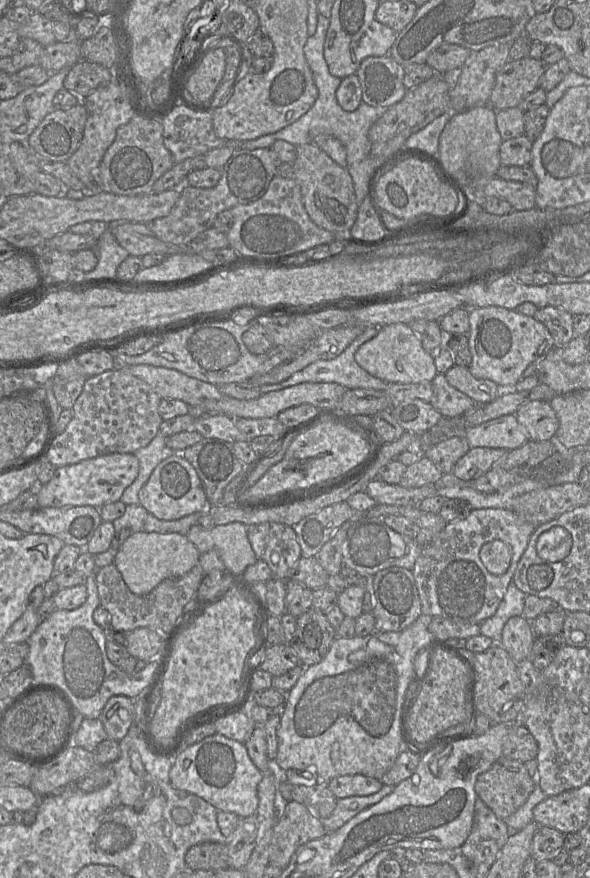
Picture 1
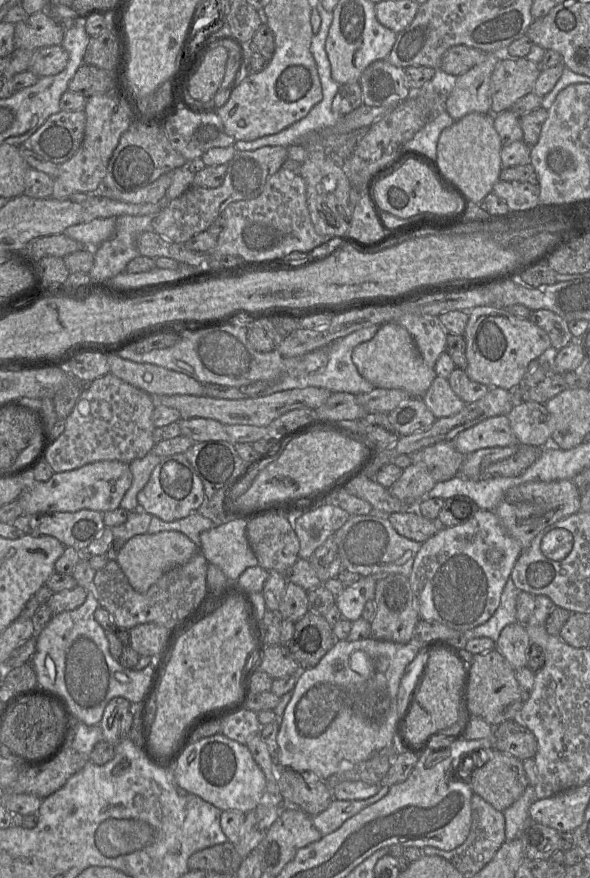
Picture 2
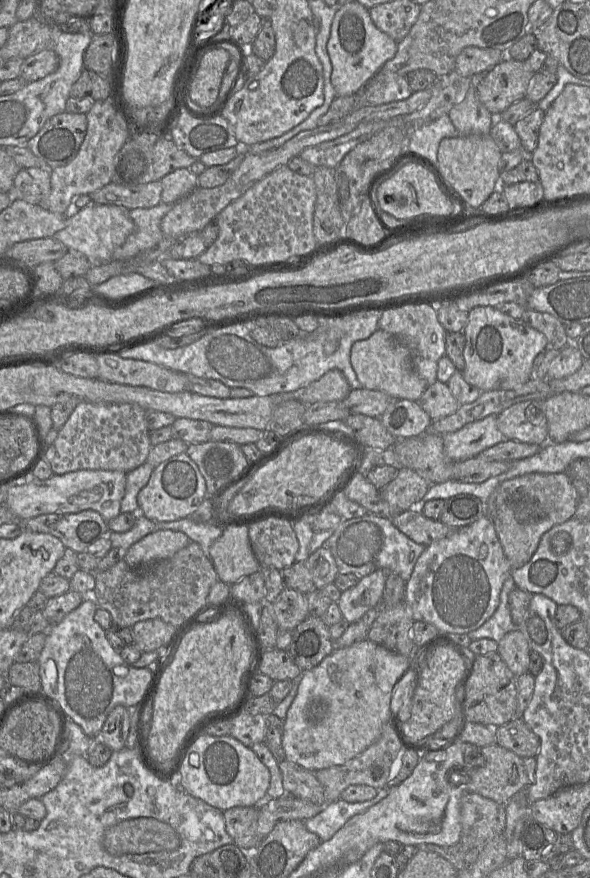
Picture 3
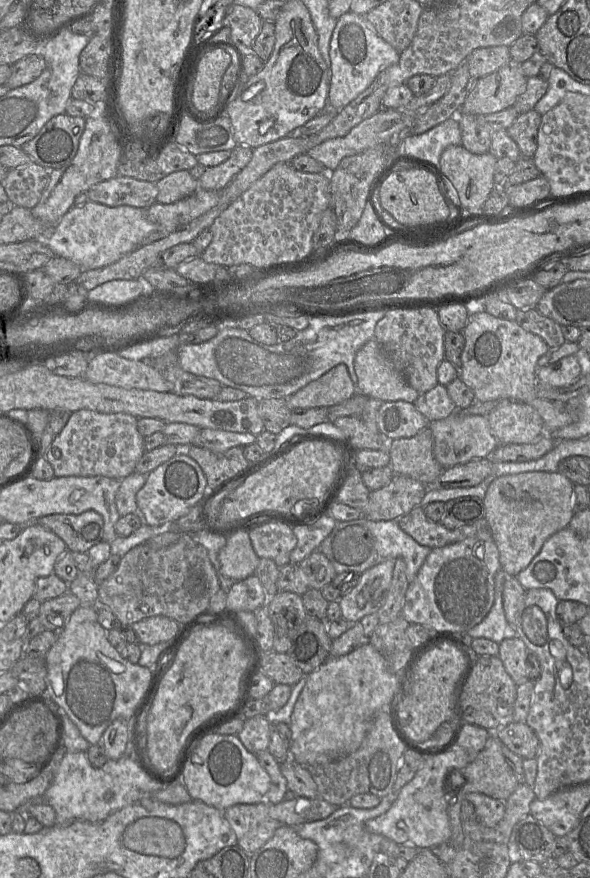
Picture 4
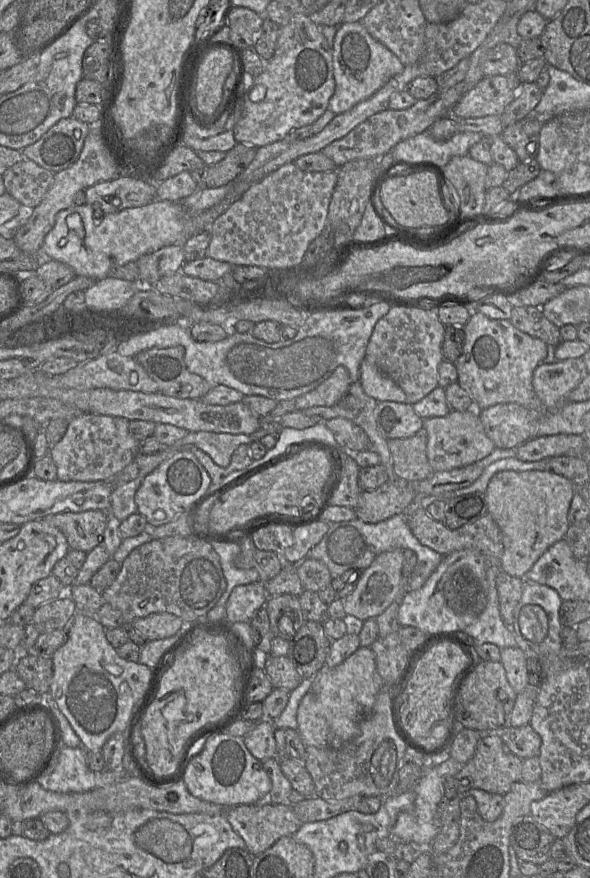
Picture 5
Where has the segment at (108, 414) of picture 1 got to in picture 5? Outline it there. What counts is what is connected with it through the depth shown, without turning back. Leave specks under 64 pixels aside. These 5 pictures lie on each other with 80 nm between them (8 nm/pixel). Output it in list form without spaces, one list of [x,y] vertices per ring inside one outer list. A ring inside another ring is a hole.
[[[84,412],[73,418],[63,438],[49,451],[60,481],[106,481],[125,468],[138,454],[139,441],[129,432],[129,420],[124,417]]]

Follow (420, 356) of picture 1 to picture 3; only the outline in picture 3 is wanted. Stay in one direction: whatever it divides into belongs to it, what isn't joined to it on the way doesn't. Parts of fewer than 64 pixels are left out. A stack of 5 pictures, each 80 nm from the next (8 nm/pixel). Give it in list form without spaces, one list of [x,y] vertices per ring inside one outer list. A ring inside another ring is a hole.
[[[377,329],[367,339],[356,341],[351,348],[350,360],[362,388],[384,392],[393,399],[418,401],[428,387],[416,373],[408,348],[382,329]]]

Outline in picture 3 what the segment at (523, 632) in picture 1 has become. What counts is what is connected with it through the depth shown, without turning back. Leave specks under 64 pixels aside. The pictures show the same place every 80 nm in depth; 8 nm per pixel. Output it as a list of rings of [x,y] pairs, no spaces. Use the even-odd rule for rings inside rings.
[[[519,629],[507,632],[498,641],[497,652],[516,677],[529,672],[530,651],[528,641]]]

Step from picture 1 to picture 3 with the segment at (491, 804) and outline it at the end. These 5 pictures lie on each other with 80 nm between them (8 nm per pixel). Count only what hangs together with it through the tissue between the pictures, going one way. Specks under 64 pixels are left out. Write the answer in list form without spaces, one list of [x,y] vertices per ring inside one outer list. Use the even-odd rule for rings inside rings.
[[[497,743],[485,746],[480,749],[480,753],[479,751],[477,753],[479,759],[471,759],[465,768],[460,770],[464,776],[456,773],[450,778],[450,780],[455,779],[454,785],[461,785],[461,788],[465,788],[466,794],[476,793],[500,805],[506,805],[518,792],[527,789],[528,777],[522,758]]]

